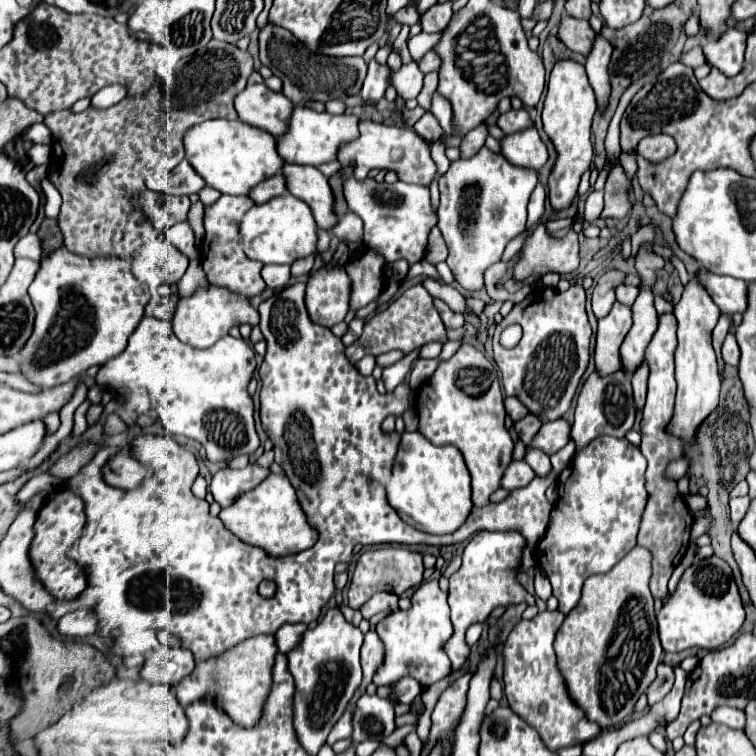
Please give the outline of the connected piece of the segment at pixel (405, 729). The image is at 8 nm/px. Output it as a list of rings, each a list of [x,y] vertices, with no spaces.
[[[405,724],[405,726],[401,726],[401,728],[397,728],[389,738],[385,738],[383,742],[387,744],[387,746],[397,746],[397,744],[401,744],[403,742],[403,738],[409,734],[409,732],[413,732],[417,728],[417,724]]]

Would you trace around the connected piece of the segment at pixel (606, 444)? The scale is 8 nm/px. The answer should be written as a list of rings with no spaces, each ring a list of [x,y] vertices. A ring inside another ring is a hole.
[[[613,436],[595,438],[593,442],[589,442],[589,446],[573,456],[567,468],[561,470],[557,478],[559,500],[551,510],[547,532],[537,546],[537,562],[547,574],[553,586],[553,596],[559,600],[559,610],[563,614],[569,614],[571,608],[579,602],[581,586],[587,576],[609,572],[637,544],[639,524],[649,498],[645,490],[645,470],[647,460],[639,452],[639,448],[629,444],[625,438]]]

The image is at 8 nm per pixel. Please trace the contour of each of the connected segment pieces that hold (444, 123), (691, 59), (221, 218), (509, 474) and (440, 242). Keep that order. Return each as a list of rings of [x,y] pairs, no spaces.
[[[435,92],[435,96],[433,96],[431,114],[439,120],[441,128],[443,128],[447,134],[451,134],[451,132],[453,132],[453,128],[451,128],[451,104],[449,104],[443,96],[439,96],[437,92]]]
[[[697,46],[697,48],[693,48],[693,50],[689,50],[687,54],[681,54],[681,58],[679,58],[679,62],[683,62],[683,64],[687,64],[687,66],[691,66],[691,68],[697,68],[697,66],[703,66],[703,64],[707,64],[707,60],[703,58],[705,54],[703,54],[703,50],[701,50],[701,46]]]
[[[221,196],[213,206],[205,210],[205,240],[201,246],[201,262],[205,276],[211,284],[225,286],[229,290],[235,290],[239,294],[257,296],[261,294],[267,286],[261,278],[261,262],[249,260],[243,252],[241,246],[241,234],[239,234],[239,224],[243,216],[247,214],[249,208],[253,208],[255,202],[251,198],[235,198],[235,196]]]
[[[513,460],[511,466],[507,468],[507,472],[503,474],[501,488],[517,490],[517,488],[527,486],[533,478],[535,478],[535,472],[531,470],[531,466],[527,466],[525,460]]]
[[[435,226],[429,234],[429,246],[427,246],[427,256],[425,256],[431,264],[437,264],[441,260],[447,258],[447,246],[445,246],[445,240],[439,232],[439,228]]]

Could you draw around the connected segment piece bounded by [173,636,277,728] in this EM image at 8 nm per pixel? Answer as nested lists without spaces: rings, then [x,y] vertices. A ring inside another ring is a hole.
[[[275,636],[249,638],[247,642],[235,646],[235,650],[229,650],[207,662],[199,662],[197,670],[191,676],[187,676],[179,686],[173,688],[175,696],[181,706],[187,706],[193,700],[201,700],[201,698],[215,698],[217,704],[235,722],[239,722],[245,728],[251,728],[261,720],[267,696],[273,686],[275,654],[277,654]]]

